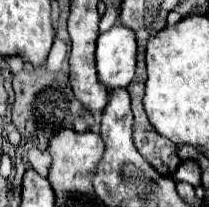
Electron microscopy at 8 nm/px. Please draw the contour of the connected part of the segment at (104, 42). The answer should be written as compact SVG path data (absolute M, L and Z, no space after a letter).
M116 23L106 33L100 33L96 43L96 67L100 83L112 91L126 87L136 71L136 33L134 29Z

